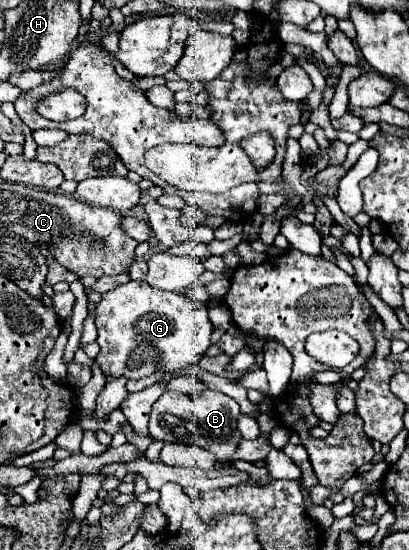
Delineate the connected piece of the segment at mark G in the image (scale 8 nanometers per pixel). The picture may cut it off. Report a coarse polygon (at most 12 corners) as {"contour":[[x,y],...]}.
{"contour":[[129,280],[95,308],[105,376],[193,366],[207,306]]}

